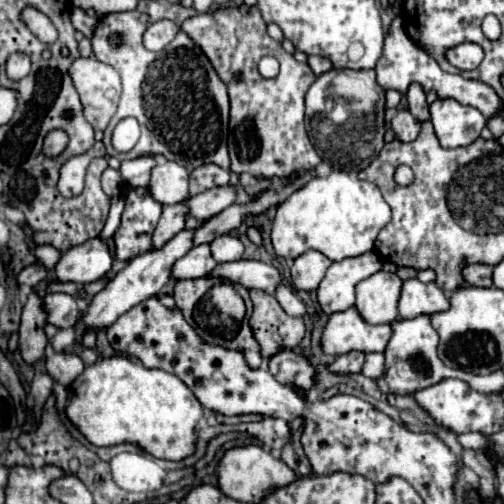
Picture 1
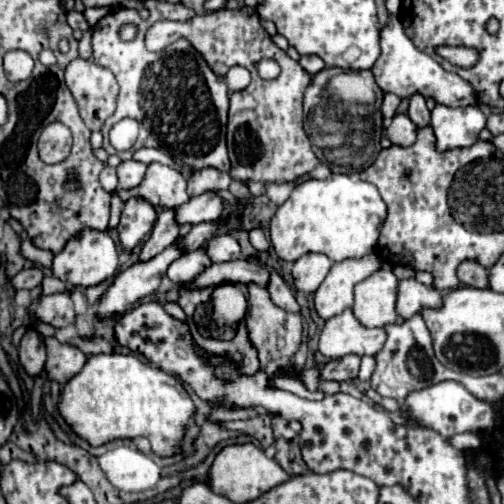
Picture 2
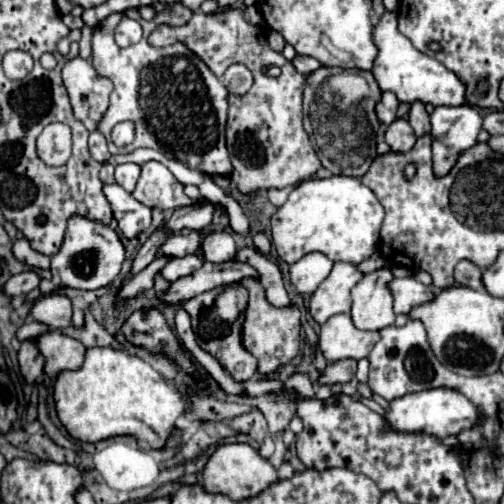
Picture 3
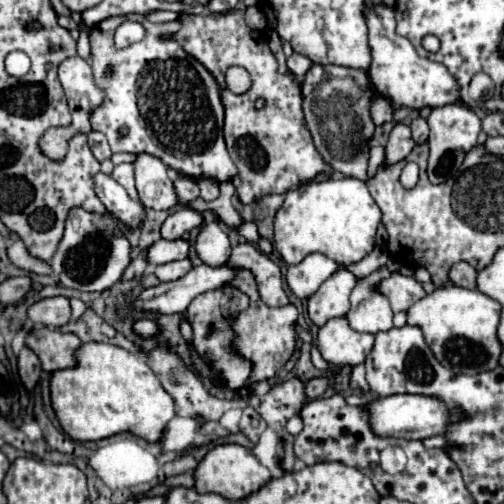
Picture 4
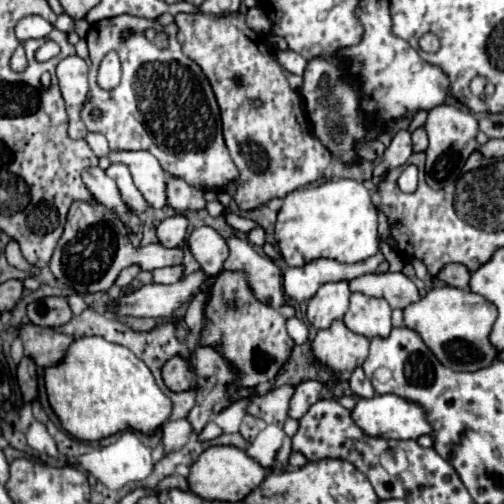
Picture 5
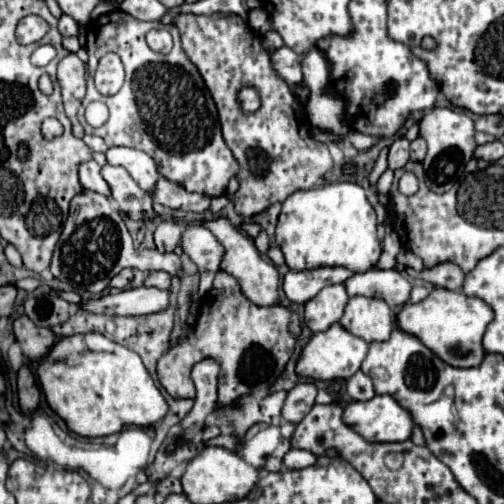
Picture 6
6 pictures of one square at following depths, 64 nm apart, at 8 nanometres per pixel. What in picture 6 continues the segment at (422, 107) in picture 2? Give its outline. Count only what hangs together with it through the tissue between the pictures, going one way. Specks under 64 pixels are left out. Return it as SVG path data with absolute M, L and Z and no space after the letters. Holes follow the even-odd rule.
M418 136L414 142L412 142L412 150L410 150L410 158L412 160L424 160L424 156L426 156L426 142L424 142L424 138L422 136Z

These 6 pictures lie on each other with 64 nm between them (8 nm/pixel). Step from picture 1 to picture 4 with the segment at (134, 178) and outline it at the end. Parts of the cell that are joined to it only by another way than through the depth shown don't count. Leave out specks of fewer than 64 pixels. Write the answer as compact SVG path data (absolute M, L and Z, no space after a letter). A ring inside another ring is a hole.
M118 164L118 166L114 166L112 178L126 188L130 198L138 200L138 194L136 194L136 188L134 188L134 164Z

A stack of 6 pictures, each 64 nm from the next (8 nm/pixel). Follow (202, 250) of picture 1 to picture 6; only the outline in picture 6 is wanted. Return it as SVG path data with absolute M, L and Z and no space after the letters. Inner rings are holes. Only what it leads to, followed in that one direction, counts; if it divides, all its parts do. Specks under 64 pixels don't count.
M150 272L148 280L144 282L144 286L154 286L160 290L170 288L170 284L172 284L172 276L168 272Z

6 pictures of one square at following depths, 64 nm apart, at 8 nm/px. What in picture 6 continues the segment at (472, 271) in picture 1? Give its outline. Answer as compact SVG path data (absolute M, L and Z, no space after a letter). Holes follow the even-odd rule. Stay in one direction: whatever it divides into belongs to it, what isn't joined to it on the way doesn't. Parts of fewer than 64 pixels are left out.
M438 264L436 268L430 268L430 270L422 270L420 274L416 274L418 278L426 280L426 282L432 282L434 286L440 286L440 288L448 288L448 290L462 290L462 284L464 284L464 272L460 266L456 264Z

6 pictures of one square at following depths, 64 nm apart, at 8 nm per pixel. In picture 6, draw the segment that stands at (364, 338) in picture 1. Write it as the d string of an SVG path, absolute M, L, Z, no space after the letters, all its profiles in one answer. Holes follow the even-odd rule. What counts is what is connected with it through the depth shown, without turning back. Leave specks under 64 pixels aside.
M338 322L332 324L324 332L316 332L306 348L302 350L302 356L296 364L296 372L302 376L310 376L316 380L334 380L334 378L350 378L360 370L362 360L366 358L368 344L360 340L358 336L352 336L346 328L342 328Z

